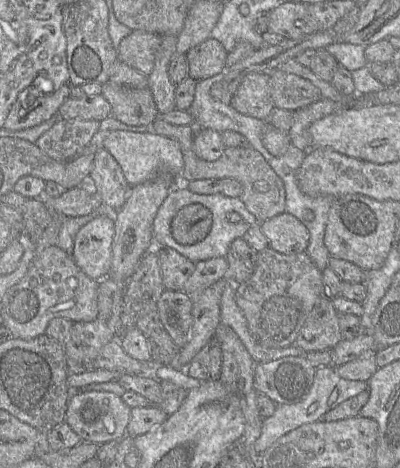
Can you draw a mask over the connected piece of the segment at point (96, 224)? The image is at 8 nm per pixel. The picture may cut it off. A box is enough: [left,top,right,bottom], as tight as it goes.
[73,214,115,281]

